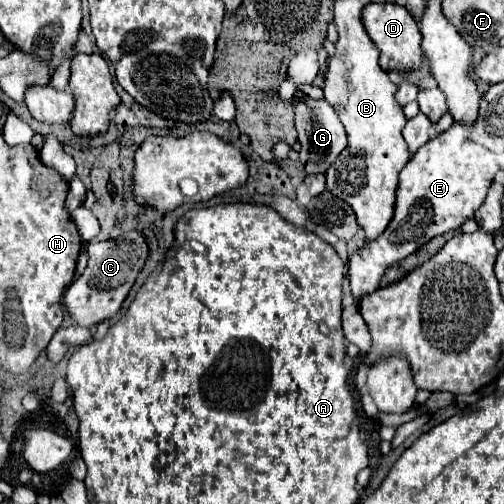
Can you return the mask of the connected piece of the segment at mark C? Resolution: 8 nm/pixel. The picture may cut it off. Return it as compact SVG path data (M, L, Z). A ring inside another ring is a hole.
M130 231L120 235L118 239L110 239L104 243L88 243L88 265L86 271L72 281L72 285L64 293L64 305L72 317L74 325L94 327L106 317L118 313L124 297L136 281L138 271L148 257L148 245L138 231Z

